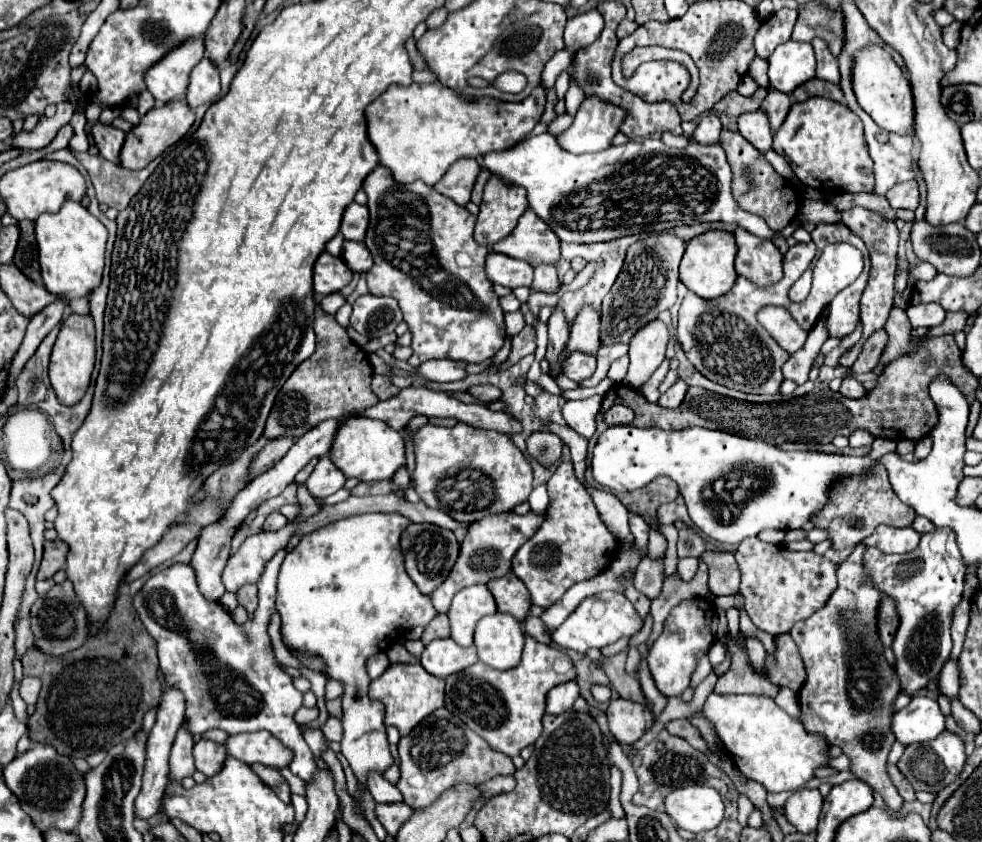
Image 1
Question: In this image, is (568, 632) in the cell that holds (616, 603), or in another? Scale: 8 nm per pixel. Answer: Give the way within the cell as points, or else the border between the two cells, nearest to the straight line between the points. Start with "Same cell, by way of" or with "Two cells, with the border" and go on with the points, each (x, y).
Same cell, by way of (600, 623)

